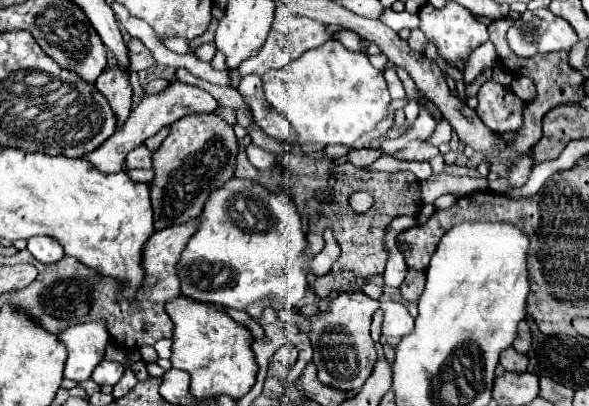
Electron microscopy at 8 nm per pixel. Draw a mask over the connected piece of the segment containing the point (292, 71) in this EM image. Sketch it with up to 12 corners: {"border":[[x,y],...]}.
{"border":[[328,39],[262,75],[302,141],[352,147],[386,117],[382,71]]}

